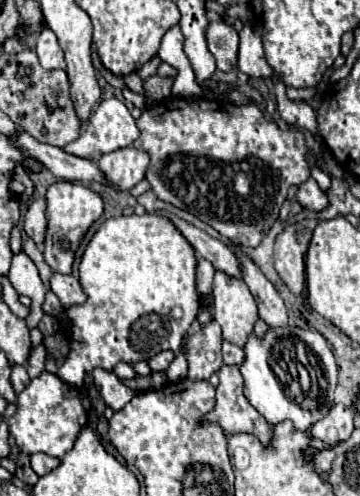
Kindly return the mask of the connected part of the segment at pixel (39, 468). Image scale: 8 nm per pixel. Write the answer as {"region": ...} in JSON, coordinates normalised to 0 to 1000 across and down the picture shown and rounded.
{"region":[[[89,915],[89,919],[83,919],[83,935],[89,935],[89,948],[94,948],[106,960],[122,960],[122,956],[133,956],[139,948],[150,948],[150,944],[167,935],[167,927],[161,927],[161,923],[144,923],[144,919],[133,919],[133,915]]]}

